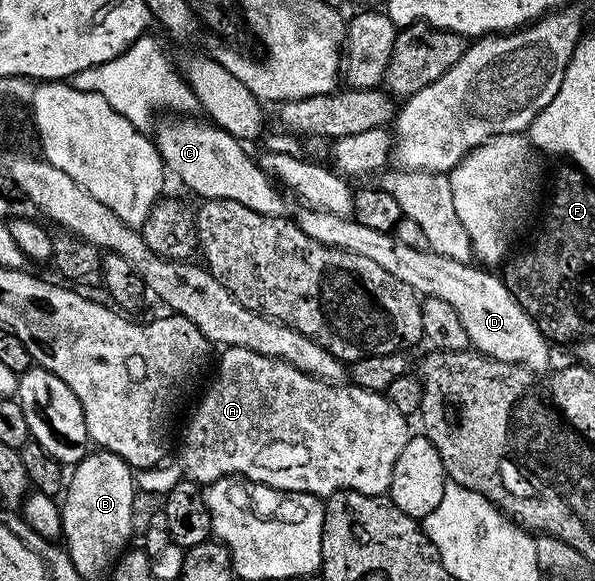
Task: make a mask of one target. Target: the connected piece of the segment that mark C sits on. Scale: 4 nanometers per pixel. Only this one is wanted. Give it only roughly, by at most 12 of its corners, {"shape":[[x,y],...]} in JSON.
{"shape":[[187,117],[154,136],[166,170],[202,200],[284,216],[246,146]]}

